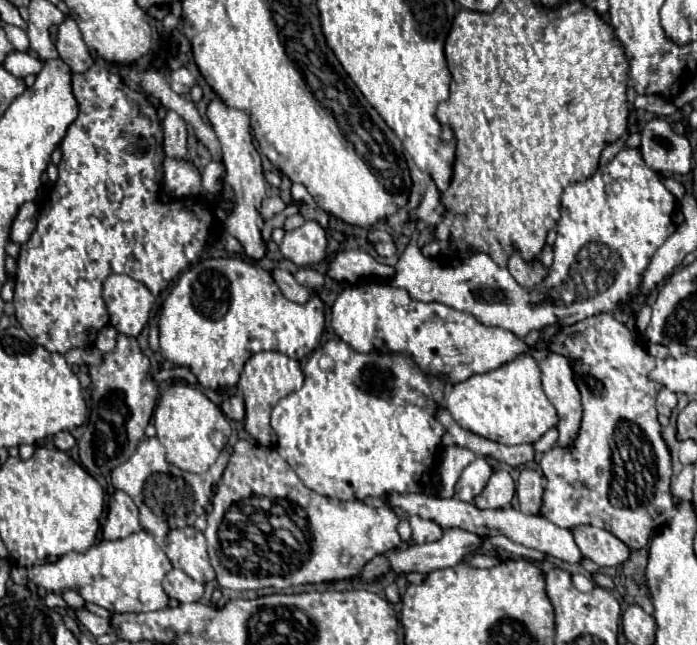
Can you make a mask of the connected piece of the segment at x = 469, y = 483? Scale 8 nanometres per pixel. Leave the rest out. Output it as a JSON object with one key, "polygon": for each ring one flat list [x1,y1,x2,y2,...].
{"polygon":[[476,458,470,466,464,468,464,472,456,484,456,496,464,502,472,502,472,498,478,496,478,492,482,492,488,478,492,476,492,472,494,472,492,466,484,458]]}

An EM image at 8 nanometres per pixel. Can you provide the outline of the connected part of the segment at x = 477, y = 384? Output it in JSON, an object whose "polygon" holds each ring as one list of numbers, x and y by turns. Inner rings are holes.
{"polygon":[[522,354,498,370,474,374,468,380,454,384,439,406,448,408,450,426,458,422,462,428,482,438,510,446,534,444,540,436,558,424,558,414,542,392,538,362,530,354]]}

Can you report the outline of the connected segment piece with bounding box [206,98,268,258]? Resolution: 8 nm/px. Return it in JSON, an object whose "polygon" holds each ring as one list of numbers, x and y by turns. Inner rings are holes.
{"polygon":[[214,98,208,104,206,116,220,140,222,162,226,166,226,182,230,184,230,188,234,188,234,196,236,196,236,208,228,216,226,228,234,238,238,238,242,242,242,246,250,258,260,258,266,252,266,246,262,244,262,234,260,234,262,226,264,226,264,220,260,216,260,204,262,204,262,198,266,198,268,184,264,180,262,156,260,156,258,148,254,146,250,118,242,110,226,106,220,98]]}

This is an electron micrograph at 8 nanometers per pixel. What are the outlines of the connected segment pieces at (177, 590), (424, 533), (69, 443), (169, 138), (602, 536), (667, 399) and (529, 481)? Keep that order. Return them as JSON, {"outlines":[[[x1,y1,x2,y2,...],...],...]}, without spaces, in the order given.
{"outlines":[[[170,570,162,582,164,592,168,594,168,598,178,600,178,602,196,602,202,598,204,594,204,584,194,582,188,574,184,574,182,570]],[[410,516,408,524,412,528,412,542,416,542,416,544,434,542,444,534,444,530,436,522,420,518,420,516]],[[60,432,60,434,56,434,54,436,54,444,60,448,60,450,70,450,72,446,76,446,76,440,68,434,68,432]],[[166,112,166,118,162,120,162,132,164,132,164,154,172,158,186,158,188,154,188,126,176,112]],[[576,526,572,534,584,558,592,560,600,568,616,568,630,558,630,548,626,548,608,530,594,526]],[[662,388,658,392,658,396,656,396,656,410,658,410,658,414,670,418,672,412,674,412,674,408,676,408,676,404,678,404,678,398,676,398,674,392,670,392,666,388]],[[524,468,518,478,518,504,524,514,538,514,544,492,544,478,534,468]]]}

